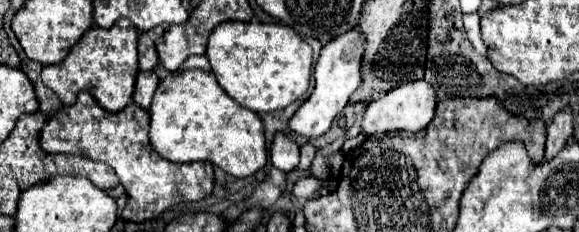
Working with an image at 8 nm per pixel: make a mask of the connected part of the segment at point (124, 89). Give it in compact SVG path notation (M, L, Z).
M120 18L112 28L98 28L92 26L82 40L72 48L72 52L60 62L60 64L52 64L52 66L44 66L42 70L42 82L52 88L58 98L62 100L62 104L74 104L76 96L80 90L88 90L92 94L92 98L108 112L118 112L122 108L126 108L132 100L132 92L134 92L134 82L136 82L136 74L138 74L138 30L136 26L128 20L128 18Z

